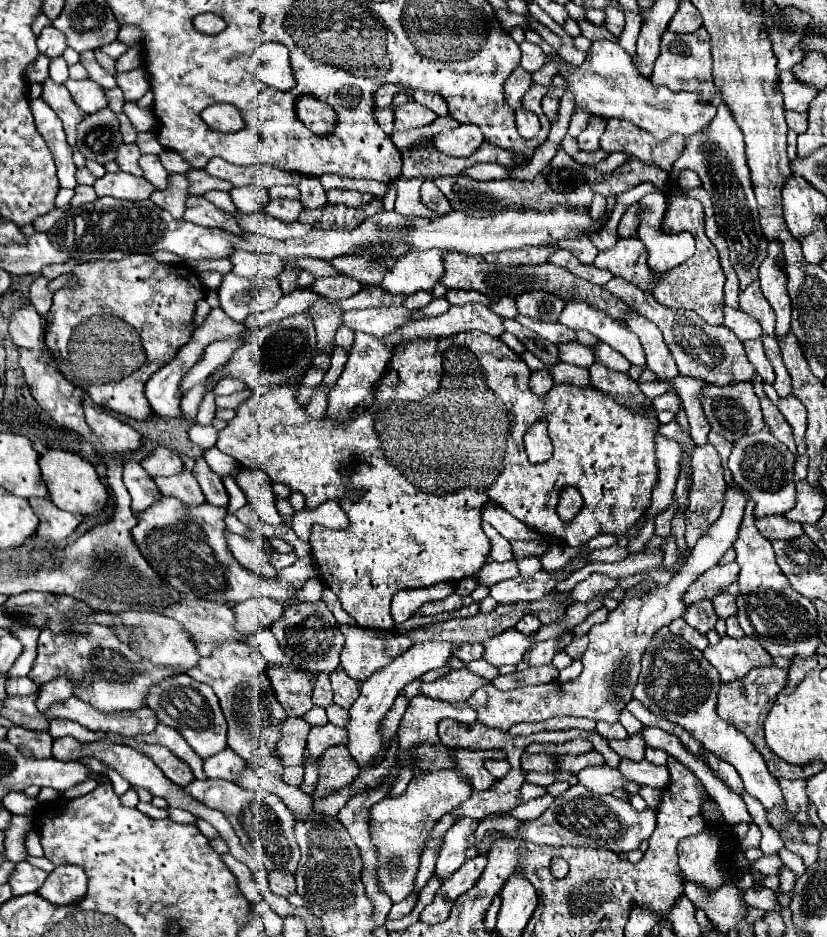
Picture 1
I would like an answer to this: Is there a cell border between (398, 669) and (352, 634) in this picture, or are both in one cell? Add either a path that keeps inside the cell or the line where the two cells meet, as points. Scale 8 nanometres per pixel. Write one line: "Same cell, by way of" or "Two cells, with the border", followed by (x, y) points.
Two cells, with the border (389, 660), (398, 658), (399, 656), (401, 656), (401, 654), (404, 654), (409, 648), (411, 648), (412, 645)

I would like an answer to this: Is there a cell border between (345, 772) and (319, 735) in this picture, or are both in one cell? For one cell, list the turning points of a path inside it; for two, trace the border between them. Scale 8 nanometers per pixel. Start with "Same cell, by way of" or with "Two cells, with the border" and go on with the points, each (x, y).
Two cells, with the border (317, 761), (323, 756), (323, 752), (327, 748), (338, 746), (339, 744), (347, 745)

